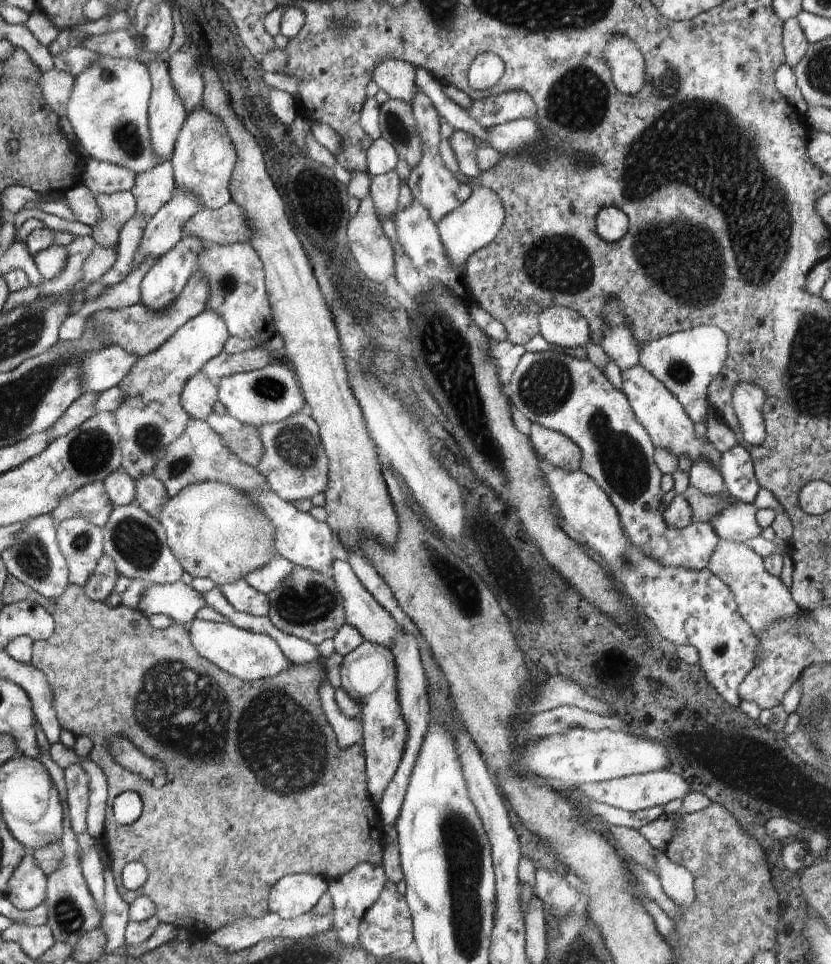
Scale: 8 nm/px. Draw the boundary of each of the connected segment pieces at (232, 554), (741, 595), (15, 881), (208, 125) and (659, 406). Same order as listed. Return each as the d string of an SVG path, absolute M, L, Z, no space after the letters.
M203 482L187 486L176 496L168 498L168 502L162 506L162 510L160 510L160 514L158 514L158 519L167 534L168 546L174 553L176 560L178 560L178 562L182 565L182 568L194 578L210 578L216 587L222 586L222 584L230 584L231 582L242 580L246 574L250 574L250 572L258 570L258 568L264 566L264 564L268 564L274 556L278 555L276 548L274 548L274 538L272 538L272 536L274 536L274 526L270 524L268 516L266 516L266 514L264 514L264 512L262 512L262 510L260 510L260 508L258 508L258 506L256 506L250 498L248 498L246 491L240 490L228 484L220 482Z
M718 539L716 550L712 553L708 570L715 574L732 590L742 618L753 632L760 634L772 626L772 622L794 618L800 612L799 606L792 600L790 589L779 577L770 576L762 564L763 556L758 556L748 543Z
M31 854L20 860L6 883L8 900L20 910L32 910L44 902L47 891L47 874L37 866Z
M196 106L194 112L187 114L170 160L174 183L184 192L192 192L204 209L216 210L231 201L230 178L238 158L228 130L218 116L210 114L202 106Z
M640 363L632 368L626 368L621 372L622 391L626 395L636 420L648 431L648 436L652 439L654 448L664 448L672 452L674 456L686 456L694 464L696 460L706 460L716 472L720 472L720 456L718 452L707 440L706 437L698 436L694 430L693 420L686 414L682 405L676 397L659 380L656 380L644 366Z

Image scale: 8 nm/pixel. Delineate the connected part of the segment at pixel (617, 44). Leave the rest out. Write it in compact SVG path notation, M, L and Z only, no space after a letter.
M626 36L612 38L604 47L614 86L622 94L635 95L642 90L646 78L646 60L640 48Z

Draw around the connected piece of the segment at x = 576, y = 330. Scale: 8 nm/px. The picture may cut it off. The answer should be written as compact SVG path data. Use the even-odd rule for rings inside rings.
M550 306L538 314L538 322L542 338L562 348L586 348L591 339L588 323L569 308Z

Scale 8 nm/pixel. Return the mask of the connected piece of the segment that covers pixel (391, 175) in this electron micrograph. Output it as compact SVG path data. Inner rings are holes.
M396 170L371 177L369 189L377 216L384 218L384 216L392 216L396 213L398 196L400 196L400 182Z

